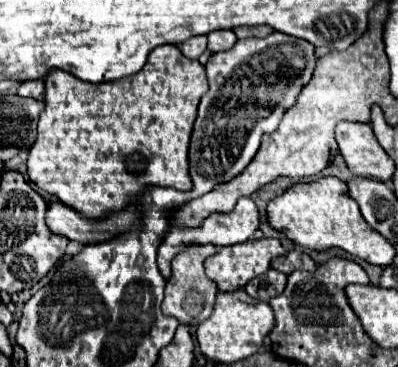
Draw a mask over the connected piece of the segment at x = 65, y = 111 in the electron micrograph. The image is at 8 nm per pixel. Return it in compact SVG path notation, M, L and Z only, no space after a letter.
M172 46L154 48L140 74L116 84L88 84L62 70L50 72L46 76L46 110L40 114L38 136L28 152L28 180L90 220L128 208L132 198L140 198L146 186L192 190L188 144L198 102L206 90L208 80L202 64L180 56L180 50Z

